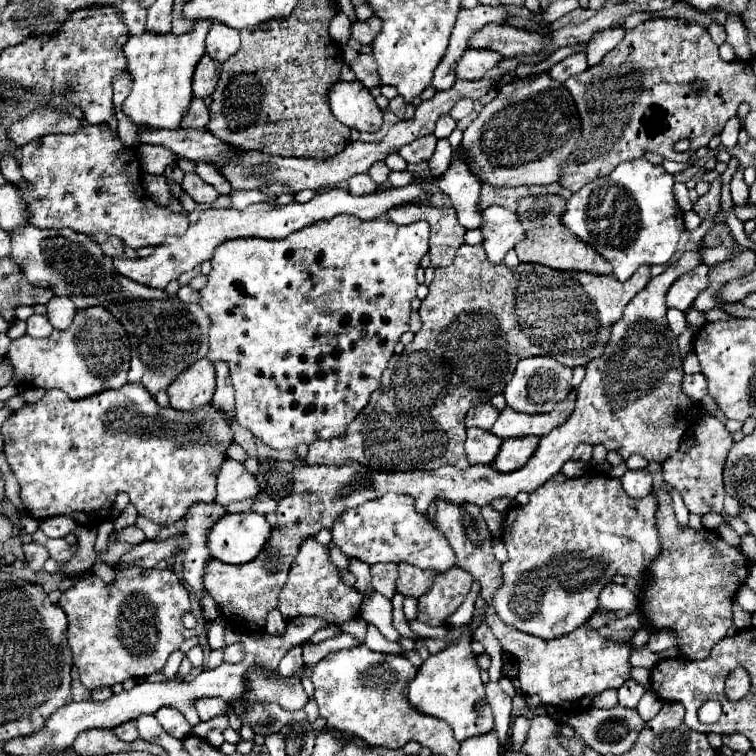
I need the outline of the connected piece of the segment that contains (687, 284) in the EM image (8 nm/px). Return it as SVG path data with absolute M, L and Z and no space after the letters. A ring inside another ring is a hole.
M702 264L694 272L680 276L666 294L666 306L686 312L692 306L692 300L708 288L708 266Z

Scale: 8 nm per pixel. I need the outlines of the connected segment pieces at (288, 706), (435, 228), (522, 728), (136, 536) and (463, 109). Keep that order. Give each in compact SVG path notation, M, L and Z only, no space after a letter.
M252 668L246 678L248 678L250 690L242 700L246 700L248 704L276 702L284 710L302 710L308 702L308 696L298 676L294 676L290 682L278 682L270 672Z
M422 206L422 220L430 224L430 260L432 266L448 266L456 256L456 250L464 244L466 228L456 220L454 208Z
M524 716L515 717L512 720L512 750L514 752L520 752L520 748L522 748L520 744L524 744L528 726L530 726L530 722Z
M130 526L130 528L124 528L124 530L120 532L120 538L118 538L118 540L116 540L116 536L114 536L114 538L110 536L110 542L130 542L130 544L142 544L142 542L146 542L146 536L144 536L144 532L142 532L140 528Z
M460 98L460 100L454 104L454 108L450 110L450 116L452 116L454 120L462 120L464 116L472 114L472 104L474 104L472 98Z

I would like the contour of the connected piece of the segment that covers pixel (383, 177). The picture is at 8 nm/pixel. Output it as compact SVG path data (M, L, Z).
M376 162L376 164L368 170L368 174L374 178L376 184L386 184L390 170L388 170L388 166L386 166L384 162Z

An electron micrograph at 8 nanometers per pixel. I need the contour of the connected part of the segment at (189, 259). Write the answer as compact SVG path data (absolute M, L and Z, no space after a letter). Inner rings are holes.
M416 180L404 188L392 188L386 192L374 192L368 196L352 196L350 192L344 192L340 188L332 188L332 190L324 190L318 192L312 200L300 204L300 202L292 202L286 206L276 206L276 204L252 204L244 210L218 210L218 208L208 208L202 212L200 220L196 224L190 224L190 228L186 230L184 236L166 236L166 240L156 246L154 254L150 254L148 258L114 258L114 268L126 276L132 278L138 284L150 286L150 288L166 288L168 282L176 280L180 274L190 272L192 268L200 266L206 260L212 260L214 250L218 248L218 244L222 244L224 240L232 240L232 238L286 238L292 232L298 232L300 228L306 228L314 222L320 220L330 220L334 216L340 214L350 214L356 216L360 220L374 220L380 214L388 212L390 208L398 206L398 204L406 204L406 202L418 202L424 196L424 190L428 188L428 182L424 180Z

